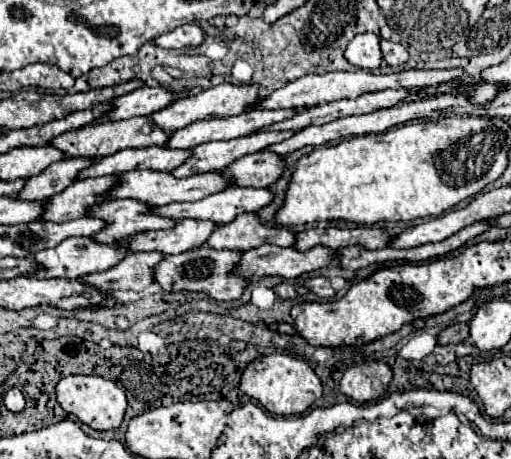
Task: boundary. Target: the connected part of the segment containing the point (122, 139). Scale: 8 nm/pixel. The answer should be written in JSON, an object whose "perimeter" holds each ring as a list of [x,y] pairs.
{"perimeter":[[[136,116],[128,120],[110,120],[110,122],[90,124],[90,126],[84,126],[82,130],[70,130],[54,138],[52,144],[60,148],[66,156],[74,158],[74,156],[108,156],[124,148],[144,148],[144,146],[156,146],[156,144],[164,146],[166,138],[170,138],[170,134],[166,134],[164,130],[158,130],[158,126],[154,126],[154,122],[150,122],[148,116]]]}

